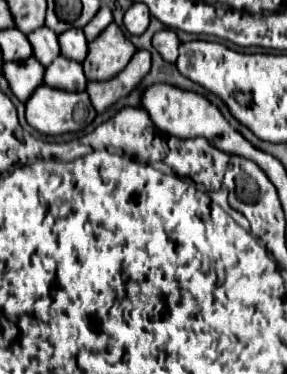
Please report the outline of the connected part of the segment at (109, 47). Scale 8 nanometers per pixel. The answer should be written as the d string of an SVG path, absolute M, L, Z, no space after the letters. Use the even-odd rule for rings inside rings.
M110 23L98 39L88 43L88 57L82 63L88 81L112 79L128 65L136 47L132 41L122 33L116 23Z

